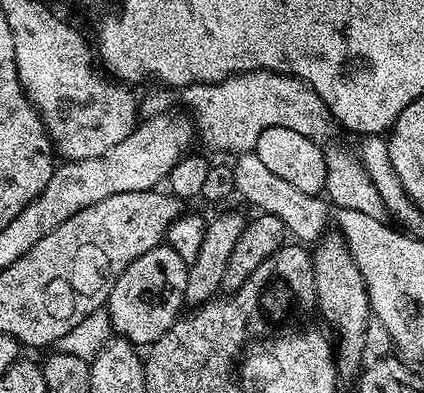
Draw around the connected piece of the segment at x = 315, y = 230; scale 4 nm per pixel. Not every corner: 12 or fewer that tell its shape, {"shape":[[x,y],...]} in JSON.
{"shape":[[254,153],[232,164],[235,193],[310,246],[327,231],[321,195],[272,174]]}

